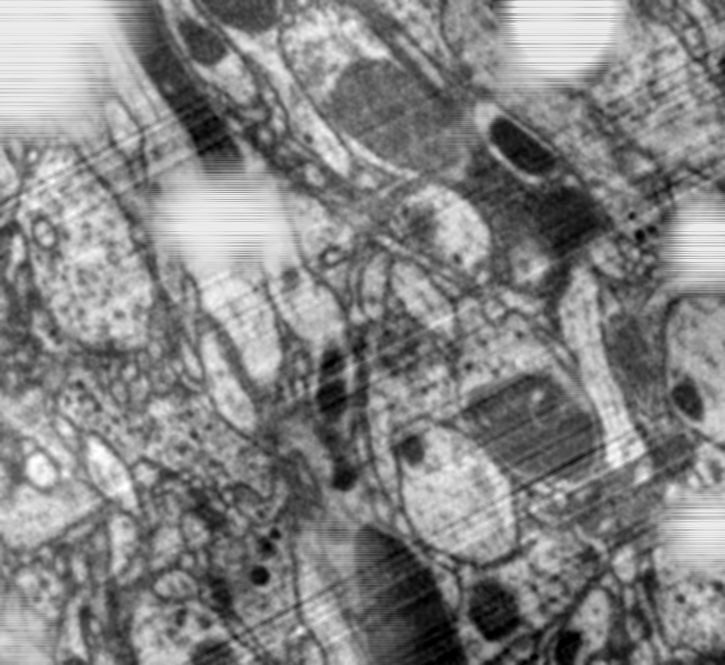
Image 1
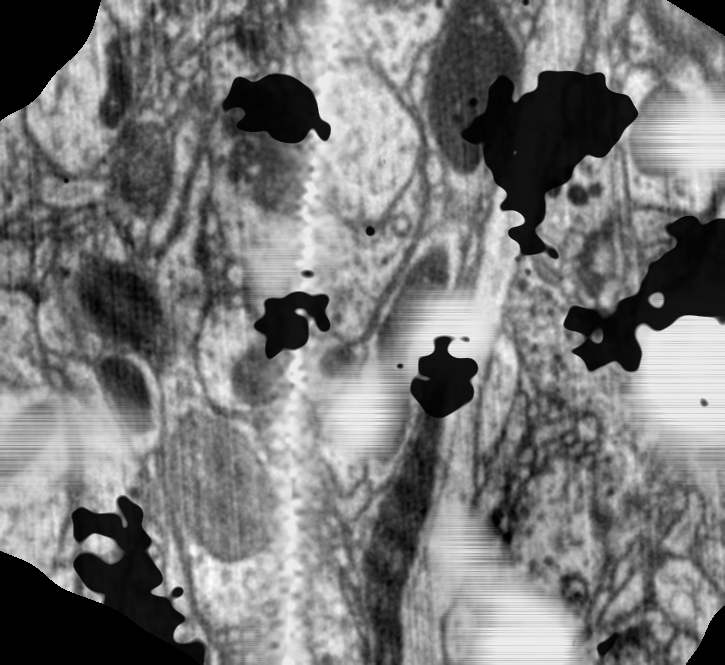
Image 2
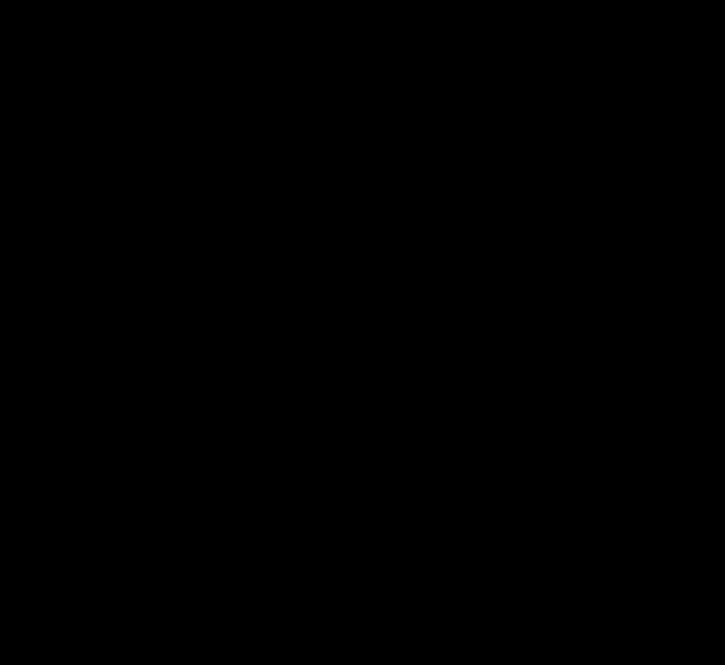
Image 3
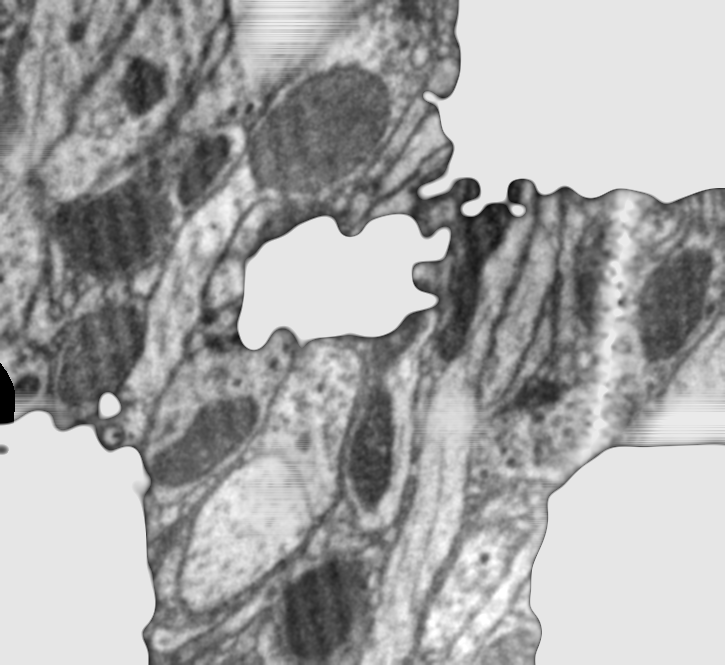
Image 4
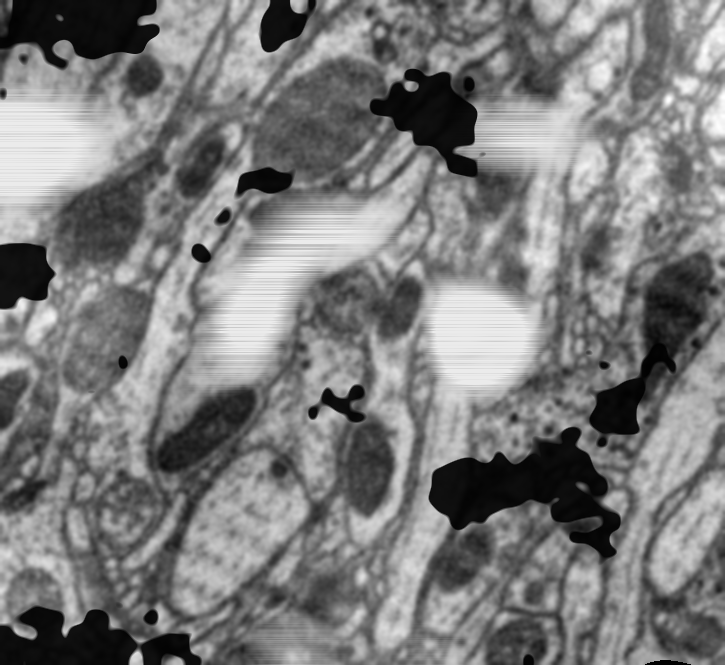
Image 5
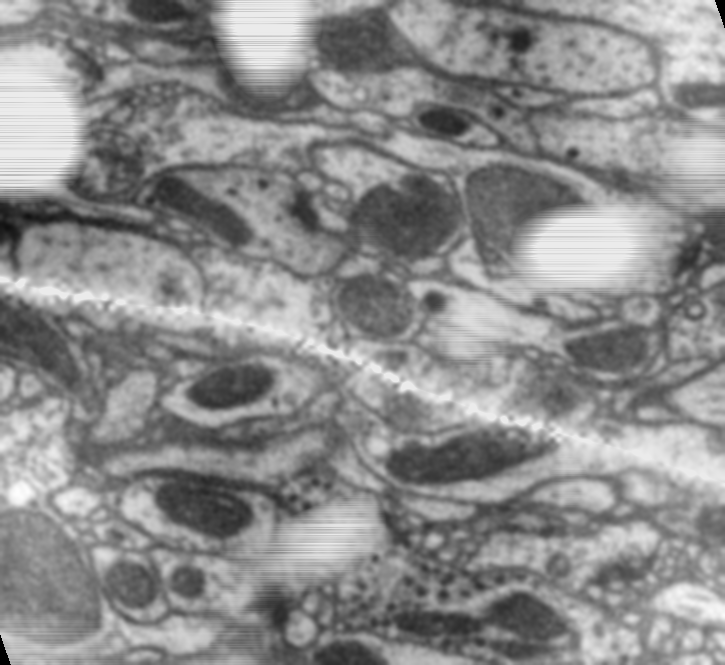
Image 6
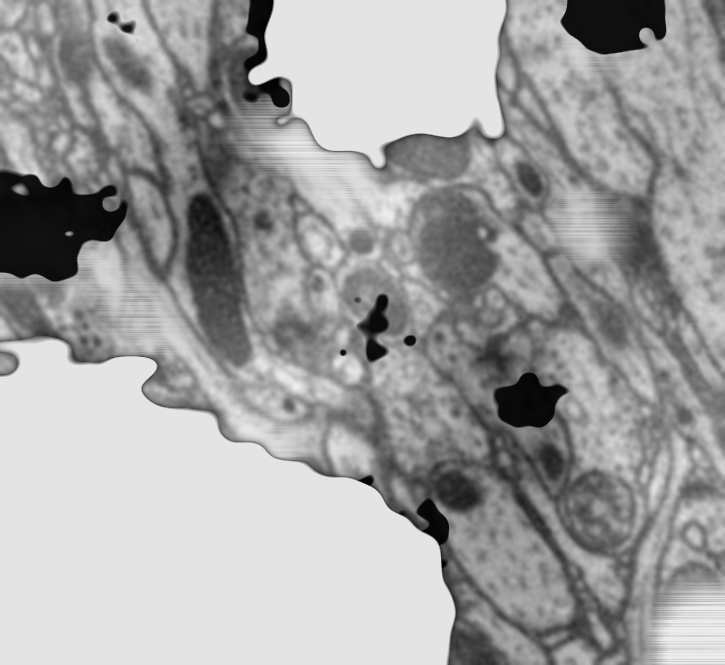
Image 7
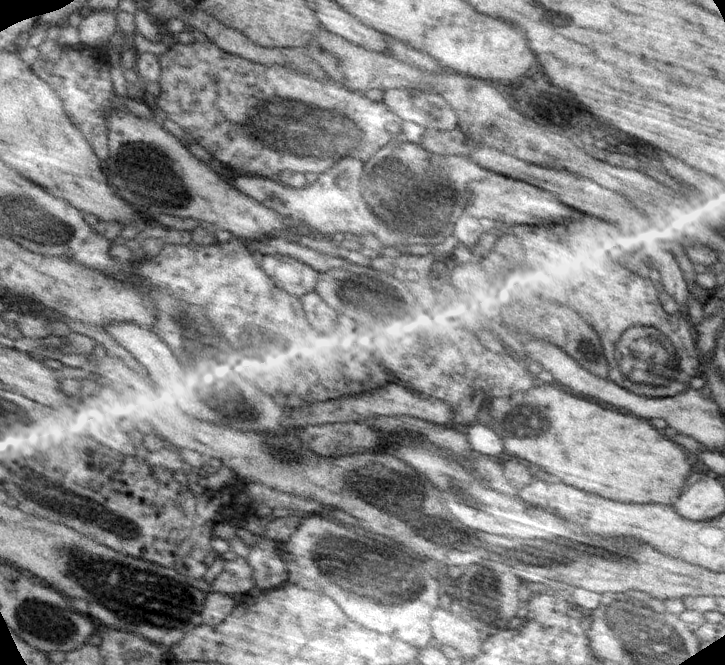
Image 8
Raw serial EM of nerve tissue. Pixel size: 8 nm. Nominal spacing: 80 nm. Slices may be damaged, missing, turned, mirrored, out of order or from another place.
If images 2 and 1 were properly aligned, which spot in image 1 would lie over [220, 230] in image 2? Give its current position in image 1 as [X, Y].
[531, 336]

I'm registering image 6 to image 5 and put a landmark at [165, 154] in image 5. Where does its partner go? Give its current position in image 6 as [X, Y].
[454, 84]

